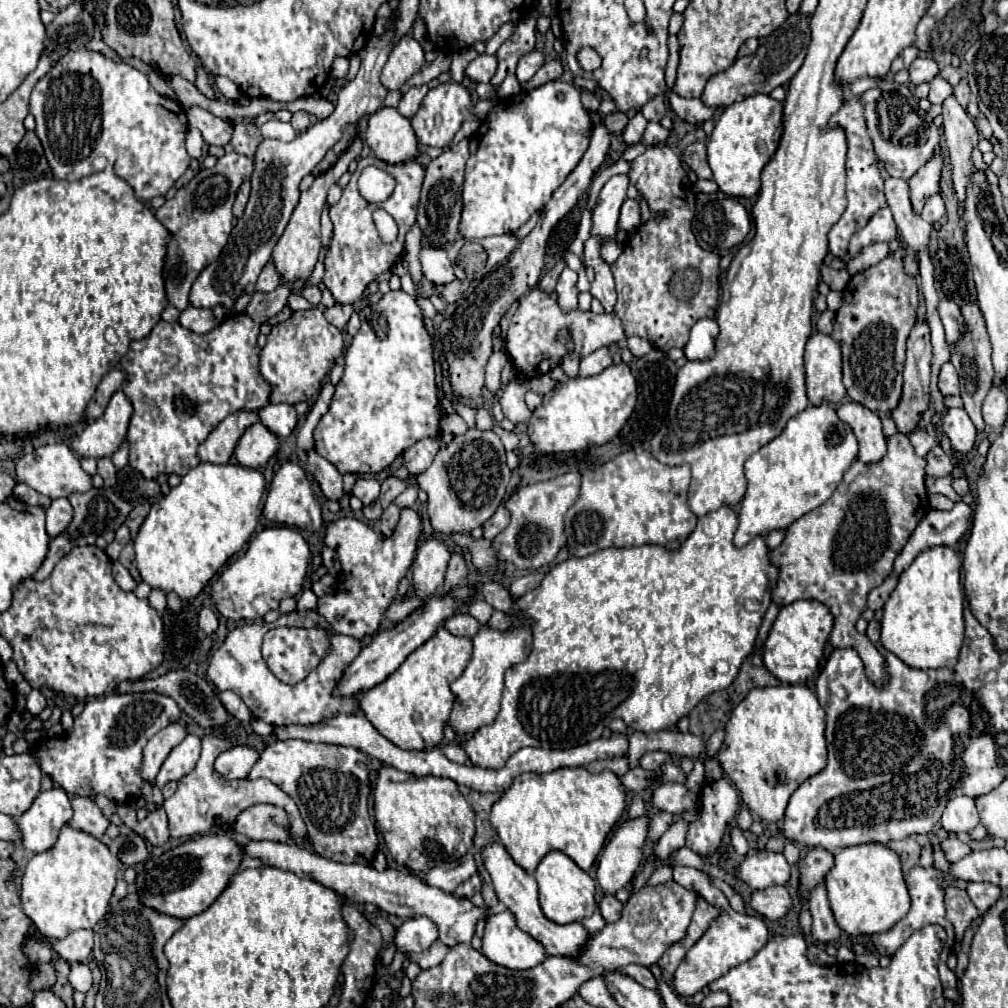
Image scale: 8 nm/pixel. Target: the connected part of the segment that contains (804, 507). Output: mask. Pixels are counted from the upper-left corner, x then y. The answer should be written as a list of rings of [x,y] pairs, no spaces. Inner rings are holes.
[[[827,402],[821,406],[809,406],[791,418],[777,438],[745,462],[747,492],[741,500],[739,528],[733,544],[741,548],[757,536],[767,536],[773,530],[785,530],[803,514],[825,504],[855,458],[857,440],[851,428],[837,418],[835,408]]]

